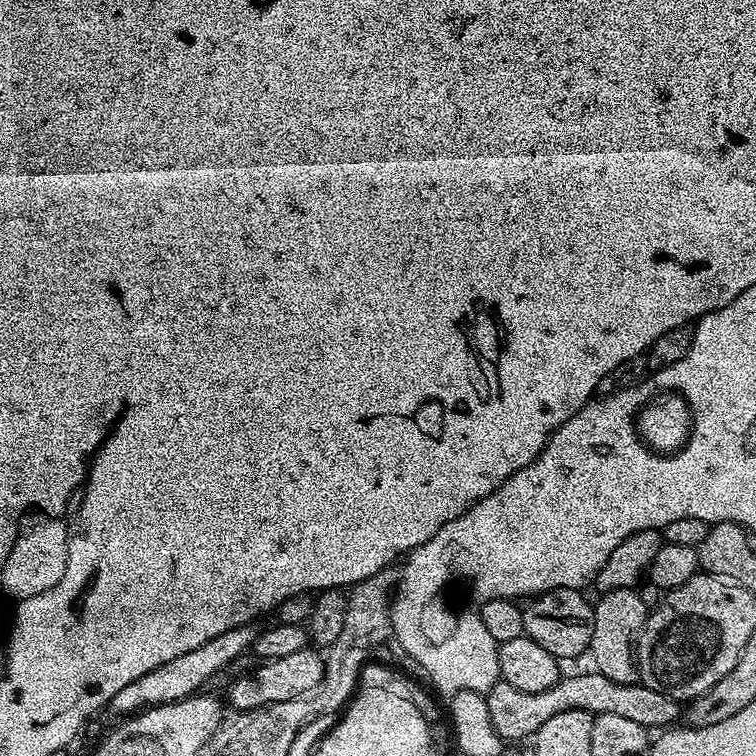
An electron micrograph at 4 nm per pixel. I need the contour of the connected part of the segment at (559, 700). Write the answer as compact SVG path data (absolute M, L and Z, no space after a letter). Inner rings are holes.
M589 670L585 676L567 676L557 680L556 685L550 690L538 690L538 694L523 692L518 690L518 686L497 682L487 692L486 699L490 710L490 722L494 722L494 730L499 734L501 741L524 740L527 736L528 739L535 737L539 728L546 726L546 722L550 722L554 714L574 708L591 712L596 716L619 714L621 718L638 722L638 726L649 730L667 729L679 721L676 720L679 716L681 719L681 701L658 690L650 690L642 682L635 684L610 682L610 678L595 670Z

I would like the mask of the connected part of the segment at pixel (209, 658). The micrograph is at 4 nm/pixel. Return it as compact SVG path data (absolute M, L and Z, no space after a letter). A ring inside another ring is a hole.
M252 626L226 630L226 634L218 634L218 638L205 640L198 646L198 650L184 652L174 662L166 662L158 666L158 670L150 670L150 674L142 674L142 678L134 678L130 686L118 690L114 698L110 698L106 712L107 715L127 718L145 708L151 708L159 704L170 704L185 700L188 696L197 695L200 688L211 676L216 676L231 660L236 660L244 651L255 645L258 635L257 629Z

